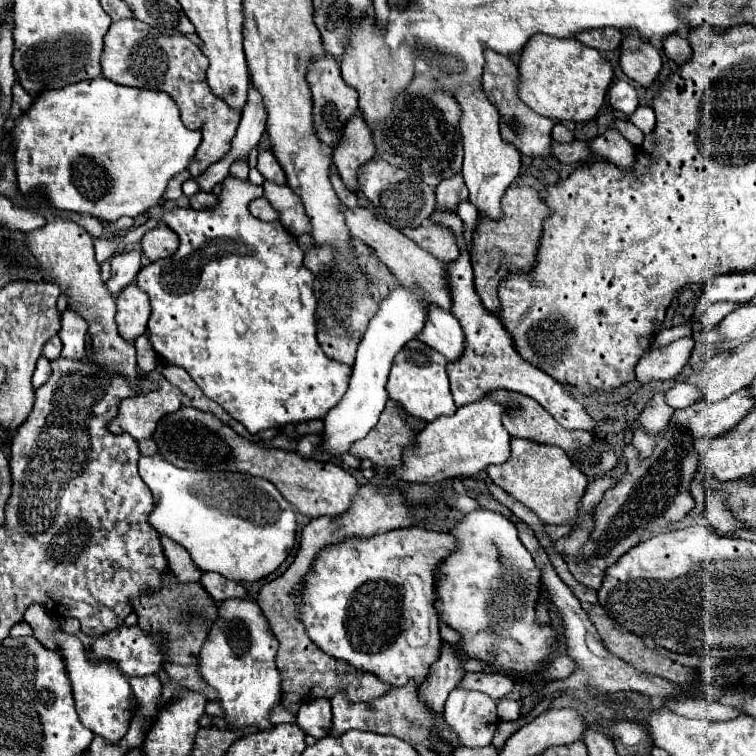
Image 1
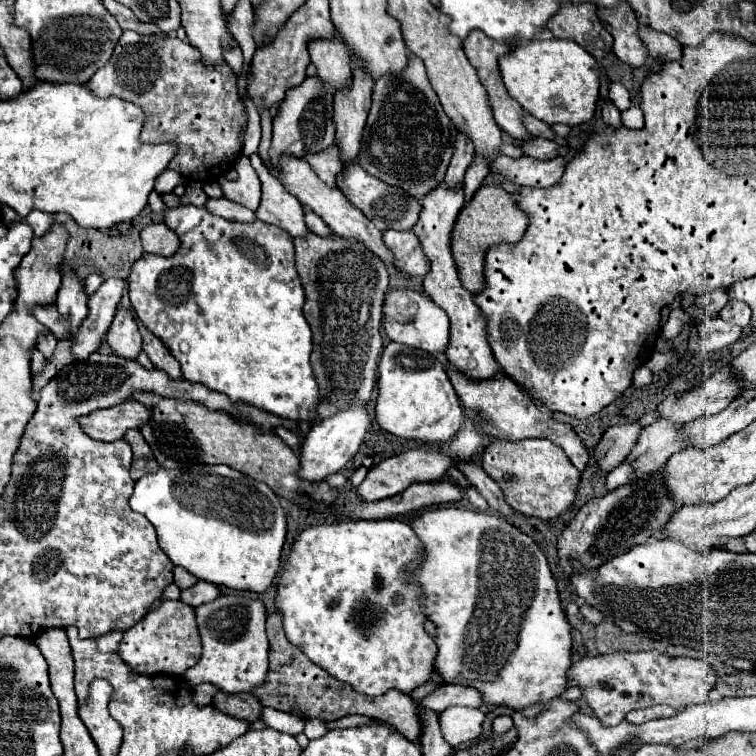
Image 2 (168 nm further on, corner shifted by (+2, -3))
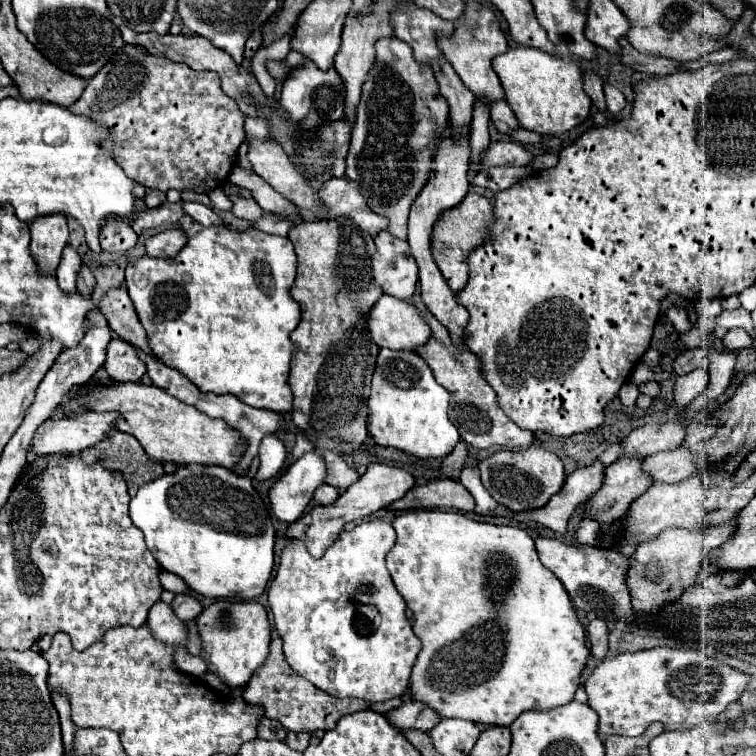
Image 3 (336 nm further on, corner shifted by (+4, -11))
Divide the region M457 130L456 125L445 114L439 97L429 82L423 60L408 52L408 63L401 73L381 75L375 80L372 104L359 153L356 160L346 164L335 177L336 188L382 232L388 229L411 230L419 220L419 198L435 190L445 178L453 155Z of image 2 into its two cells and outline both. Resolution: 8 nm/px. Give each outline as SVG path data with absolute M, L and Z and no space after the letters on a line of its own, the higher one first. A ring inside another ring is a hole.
M408 52L408 63L401 73L381 75L375 80L372 104L355 162L374 178L398 187L408 195L421 198L443 182L453 155L457 130L445 114L439 97L429 82L423 60Z
M355 161L344 166L343 170L335 177L335 182L336 188L342 191L349 203L362 211L363 215L367 216L367 219L382 232L388 231L388 229L411 230L419 220L421 204L418 197L408 195L402 189L392 187L392 185L374 178Z

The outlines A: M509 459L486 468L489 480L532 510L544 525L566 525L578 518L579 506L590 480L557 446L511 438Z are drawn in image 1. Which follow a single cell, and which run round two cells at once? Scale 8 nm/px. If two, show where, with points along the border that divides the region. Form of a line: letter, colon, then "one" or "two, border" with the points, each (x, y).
A: one

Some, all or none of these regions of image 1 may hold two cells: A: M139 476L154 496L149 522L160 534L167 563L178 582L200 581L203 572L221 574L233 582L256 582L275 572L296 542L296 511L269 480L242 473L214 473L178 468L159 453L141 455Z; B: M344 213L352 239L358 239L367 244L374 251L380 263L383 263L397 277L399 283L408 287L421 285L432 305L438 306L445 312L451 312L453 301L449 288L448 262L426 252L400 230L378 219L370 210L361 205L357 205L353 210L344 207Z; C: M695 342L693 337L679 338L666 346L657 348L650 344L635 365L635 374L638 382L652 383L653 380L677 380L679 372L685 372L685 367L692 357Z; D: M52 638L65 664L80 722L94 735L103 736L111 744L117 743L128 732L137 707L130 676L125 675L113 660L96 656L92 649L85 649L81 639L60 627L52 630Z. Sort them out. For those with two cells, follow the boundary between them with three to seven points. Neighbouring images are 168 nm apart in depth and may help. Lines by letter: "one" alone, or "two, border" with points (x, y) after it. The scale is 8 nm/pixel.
A: two, border (160, 535), (167, 535), (177, 541), (202, 572)
B: one
C: one
D: one

